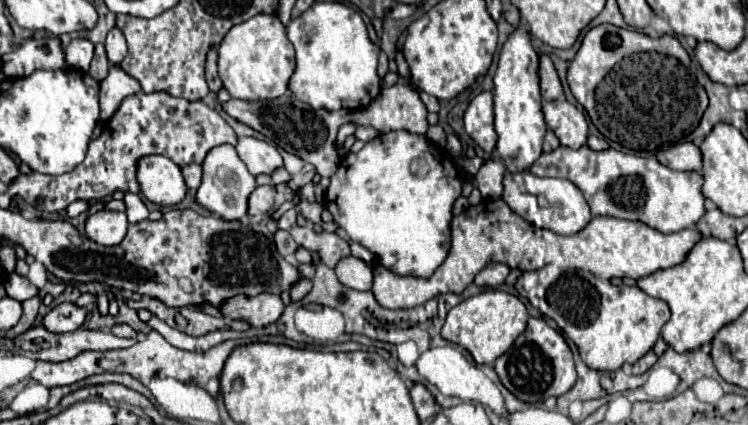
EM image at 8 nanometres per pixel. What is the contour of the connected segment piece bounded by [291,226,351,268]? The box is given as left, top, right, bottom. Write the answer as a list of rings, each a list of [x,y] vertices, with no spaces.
[[[293,226],[291,236],[299,246],[307,248],[309,252],[317,252],[321,262],[329,268],[335,268],[341,258],[351,256],[349,244],[333,232],[315,232],[311,226]]]

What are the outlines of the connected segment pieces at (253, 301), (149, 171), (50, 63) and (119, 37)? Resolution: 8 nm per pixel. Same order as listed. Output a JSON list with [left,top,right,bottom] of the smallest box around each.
[[221,294,285,328],[137,156,187,206],[3,38,63,78],[105,28,127,66]]

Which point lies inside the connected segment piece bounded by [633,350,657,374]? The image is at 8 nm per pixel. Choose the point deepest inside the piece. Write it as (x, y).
(650, 358)

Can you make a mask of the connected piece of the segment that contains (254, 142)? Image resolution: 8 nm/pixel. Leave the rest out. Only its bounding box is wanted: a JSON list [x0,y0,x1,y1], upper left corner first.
[235,136,283,176]

